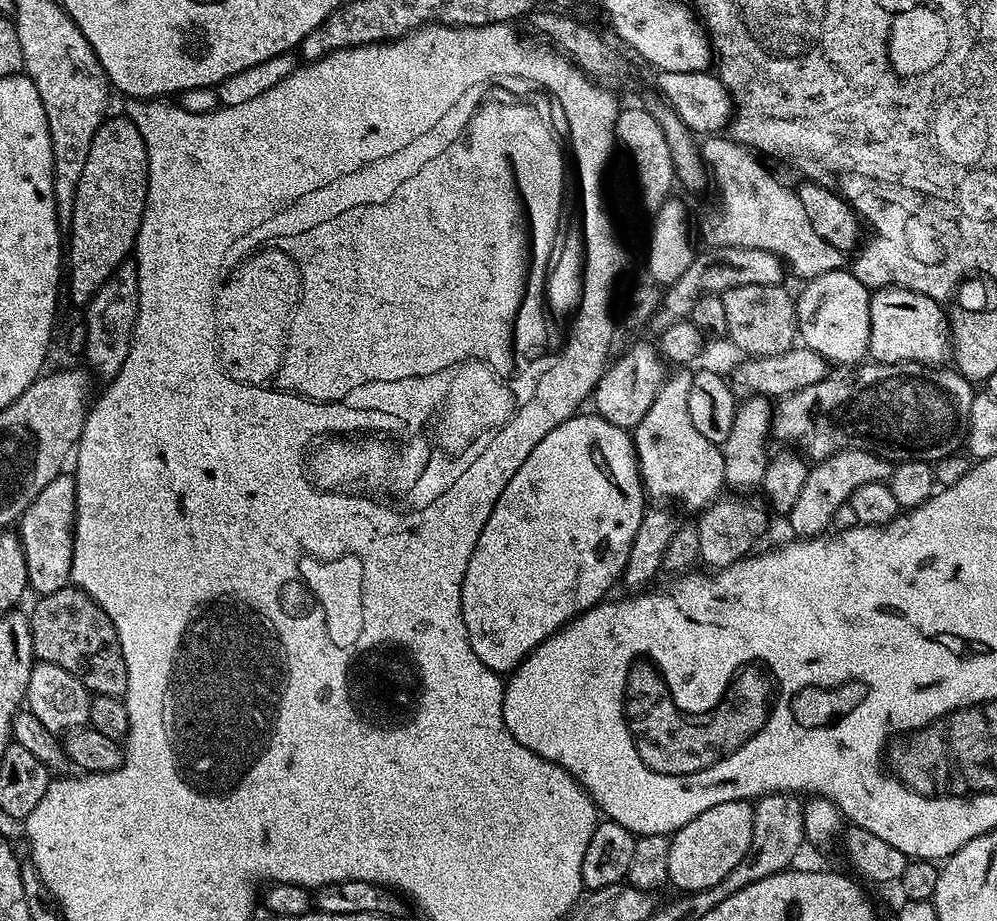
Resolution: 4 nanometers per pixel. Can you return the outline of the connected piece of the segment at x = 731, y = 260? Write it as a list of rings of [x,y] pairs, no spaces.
[[[719,245],[713,247],[714,250],[710,252],[700,251],[693,257],[689,269],[685,274],[682,274],[675,283],[667,285],[666,291],[661,298],[660,308],[657,309],[650,323],[651,330],[653,329],[656,334],[659,334],[677,323],[680,320],[687,319],[696,305],[696,301],[703,295],[719,295],[727,289],[737,288],[744,285],[762,285],[765,288],[779,287],[783,282],[784,272],[786,276],[785,265],[779,256],[770,254],[769,251],[754,250],[753,248],[742,247],[726,247]]]

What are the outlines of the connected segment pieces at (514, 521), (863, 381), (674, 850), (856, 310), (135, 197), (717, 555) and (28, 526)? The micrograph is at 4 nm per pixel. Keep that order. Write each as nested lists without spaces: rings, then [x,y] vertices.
[[[577,414],[571,416],[562,426],[554,426],[534,450],[530,450],[526,462],[518,466],[518,474],[506,482],[506,490],[494,502],[494,510],[490,510],[490,518],[486,518],[486,526],[482,526],[482,534],[478,534],[478,546],[474,546],[474,554],[470,554],[470,562],[466,562],[466,574],[462,578],[462,602],[460,613],[466,622],[466,630],[470,638],[470,646],[478,658],[490,670],[501,674],[511,674],[529,654],[546,638],[550,638],[559,629],[569,624],[575,616],[580,616],[594,605],[601,603],[609,595],[615,584],[621,583],[624,567],[630,558],[630,546],[634,542],[634,534],[638,534],[638,526],[642,526],[642,518],[646,511],[646,493],[644,483],[640,480],[640,467],[636,461],[636,445],[633,437],[625,429],[612,425],[597,414]]]
[[[913,360],[897,364],[864,362],[849,372],[852,372],[849,376],[833,375],[822,382],[814,382],[814,386],[798,388],[789,396],[783,397],[775,405],[772,414],[771,435],[785,440],[788,443],[785,445],[795,446],[812,462],[830,458],[844,448],[861,448],[874,452],[889,462],[937,462],[957,455],[965,447],[970,406],[974,395],[973,381],[967,380],[951,367],[919,364]]]
[[[735,800],[734,802],[722,802],[718,806],[710,806],[710,810],[702,810],[698,818],[686,822],[677,832],[670,836],[670,870],[668,879],[671,887],[678,889],[681,893],[694,893],[706,890],[707,887],[715,886],[734,870],[743,856],[750,849],[751,832],[754,830],[753,805],[747,800]]]
[[[833,270],[814,277],[803,287],[800,296],[798,292],[795,297],[798,336],[803,347],[822,354],[822,358],[832,366],[836,364],[859,365],[868,356],[868,343],[870,342],[870,289],[868,285],[862,283],[850,270],[844,270],[844,272]]]
[[[123,114],[105,119],[98,126],[98,134],[94,134],[94,142],[90,142],[90,155],[86,158],[86,166],[82,170],[82,178],[78,178],[78,190],[72,205],[74,206],[73,224],[66,237],[66,288],[72,291],[72,300],[79,306],[87,305],[98,289],[110,279],[112,273],[129,259],[136,246],[136,235],[142,222],[142,214],[146,206],[148,193],[148,151],[144,145],[142,134],[138,134],[138,126]]]
[[[734,494],[738,496],[721,495],[712,501],[707,508],[699,513],[696,529],[698,530],[698,550],[700,551],[699,563],[709,564],[709,569],[719,570],[727,568],[729,564],[736,560],[743,560],[757,547],[756,539],[763,534],[768,528],[769,509],[766,507],[765,501],[751,500],[748,494]]]
[[[61,474],[30,502],[28,509],[20,515],[18,535],[20,545],[24,548],[28,586],[37,597],[54,594],[54,590],[69,587],[72,574],[72,551],[74,550],[74,534],[76,533],[76,478],[72,474]]]

